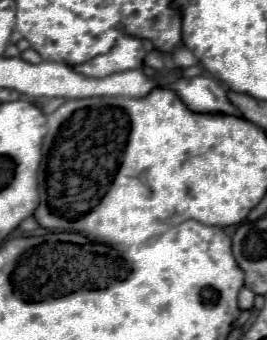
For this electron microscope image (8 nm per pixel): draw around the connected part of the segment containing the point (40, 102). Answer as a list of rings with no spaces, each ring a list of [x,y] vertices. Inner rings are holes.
[[[29,97],[29,101],[27,101],[27,103],[31,103],[31,105],[35,105],[35,107],[45,115],[45,127],[47,127],[47,115],[51,115],[53,111],[59,109],[59,107],[53,107],[53,109],[49,109],[49,113],[47,113],[47,105],[49,105],[49,101],[53,101],[53,99],[63,99],[63,97]]]

